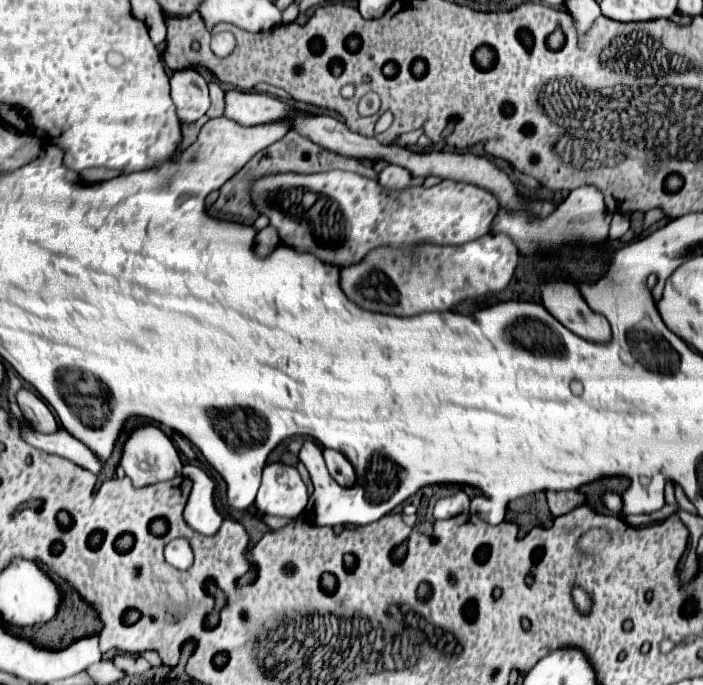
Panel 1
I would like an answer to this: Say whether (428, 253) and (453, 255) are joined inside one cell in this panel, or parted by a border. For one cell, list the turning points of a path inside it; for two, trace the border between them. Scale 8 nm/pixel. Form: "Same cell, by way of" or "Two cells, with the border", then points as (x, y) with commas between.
Same cell, by way of (437, 261)

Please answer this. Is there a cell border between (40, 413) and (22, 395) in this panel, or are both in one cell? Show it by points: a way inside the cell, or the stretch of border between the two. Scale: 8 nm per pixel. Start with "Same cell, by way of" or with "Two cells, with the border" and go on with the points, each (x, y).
Same cell, by way of (33, 403)

